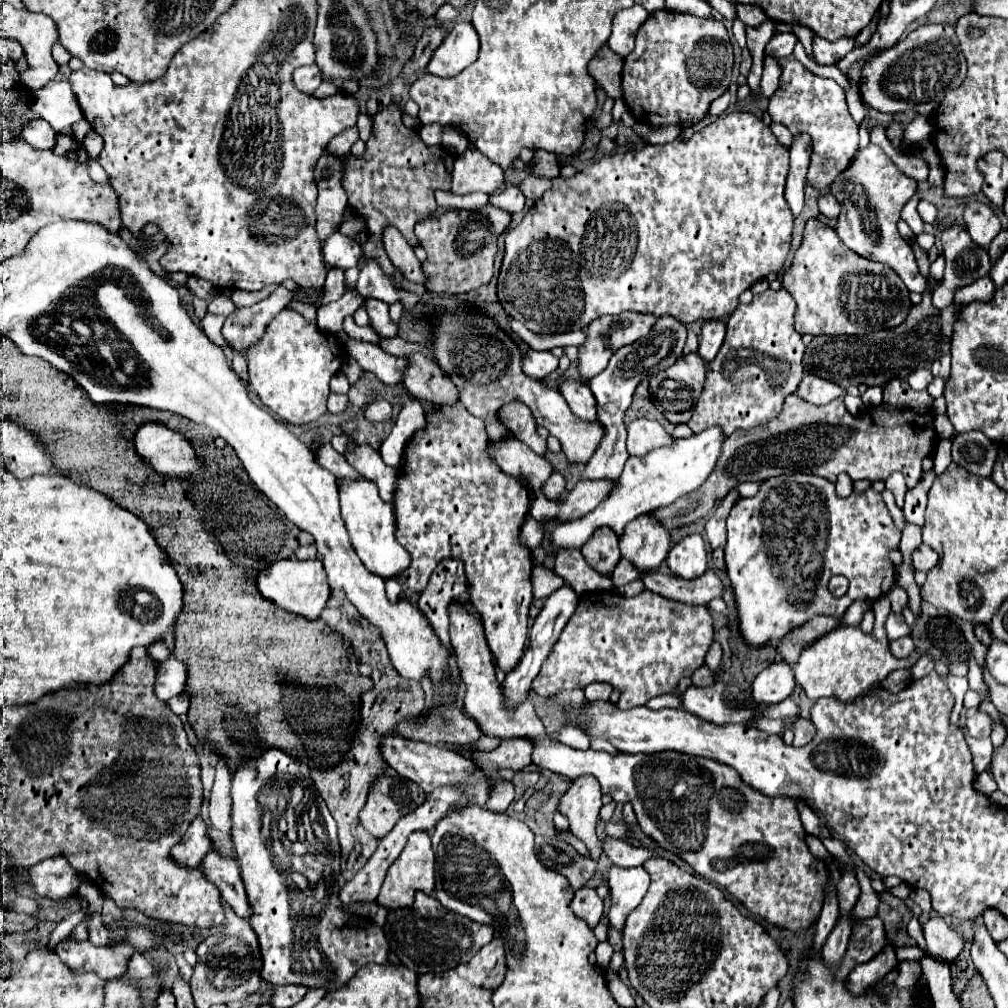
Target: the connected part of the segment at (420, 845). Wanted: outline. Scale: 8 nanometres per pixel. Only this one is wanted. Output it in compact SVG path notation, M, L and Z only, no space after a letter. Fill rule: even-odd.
M416 831L408 837L404 851L400 853L400 857L388 869L388 875L384 879L384 885L380 889L376 903L386 907L386 909L412 907L416 891L422 891L426 895L434 891L434 853L432 853L430 837L428 837L426 831Z

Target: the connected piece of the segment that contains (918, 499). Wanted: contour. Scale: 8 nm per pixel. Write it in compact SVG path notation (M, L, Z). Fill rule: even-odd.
M932 469L932 471L928 471L928 473L924 473L922 481L920 481L912 491L906 493L906 503L904 503L904 507L902 507L906 521L912 521L912 523L924 527L926 495L928 495L928 491L930 491L934 479L936 479L936 475L934 475L934 469Z

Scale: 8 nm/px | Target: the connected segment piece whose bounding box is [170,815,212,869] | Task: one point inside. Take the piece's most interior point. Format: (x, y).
(187, 853)

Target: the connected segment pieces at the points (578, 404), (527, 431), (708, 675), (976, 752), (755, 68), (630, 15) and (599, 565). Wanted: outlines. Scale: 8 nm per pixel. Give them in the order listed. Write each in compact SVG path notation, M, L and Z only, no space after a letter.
M562 379L558 383L558 391L570 405L572 413L584 421L596 419L596 399L592 399L592 391L586 383L576 379Z
M508 403L498 409L498 421L516 435L516 439L524 441L538 455L546 453L546 439L536 435L536 423L532 423L532 413L524 407L524 403Z
M706 665L698 667L698 669L694 671L694 675L692 675L692 685L694 685L694 687L702 687L702 685L710 685L710 683L714 683L712 671L710 671Z
M966 732L964 737L966 737L966 743L968 743L972 757L974 757L974 771L976 771L976 775L980 775L992 759L992 751L994 751L992 741L990 739L972 739Z
M768 19L760 27L746 27L746 39L748 39L748 49L752 53L752 69L748 75L748 85L750 89L756 89L760 83L762 75L762 59L764 59L764 47L774 35L774 23Z
M632 5L630 9L618 11L612 21L612 35L608 39L608 47L614 53L626 57L632 51L634 37L646 19L648 19L648 11L644 11L644 7L640 5Z
M602 527L582 547L582 555L594 571L598 571L600 575L612 575L614 567L622 559L618 549L618 537L612 531L608 531L608 527Z

